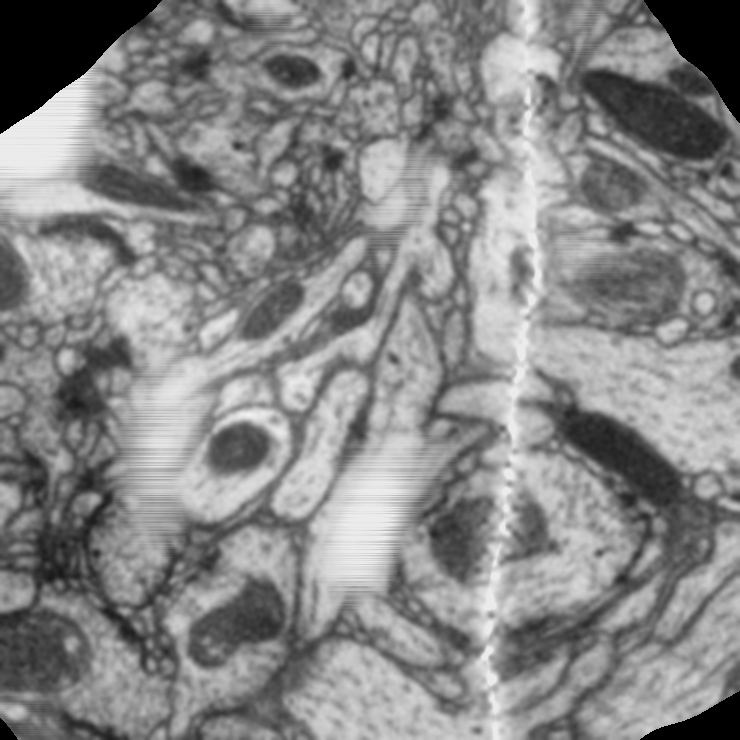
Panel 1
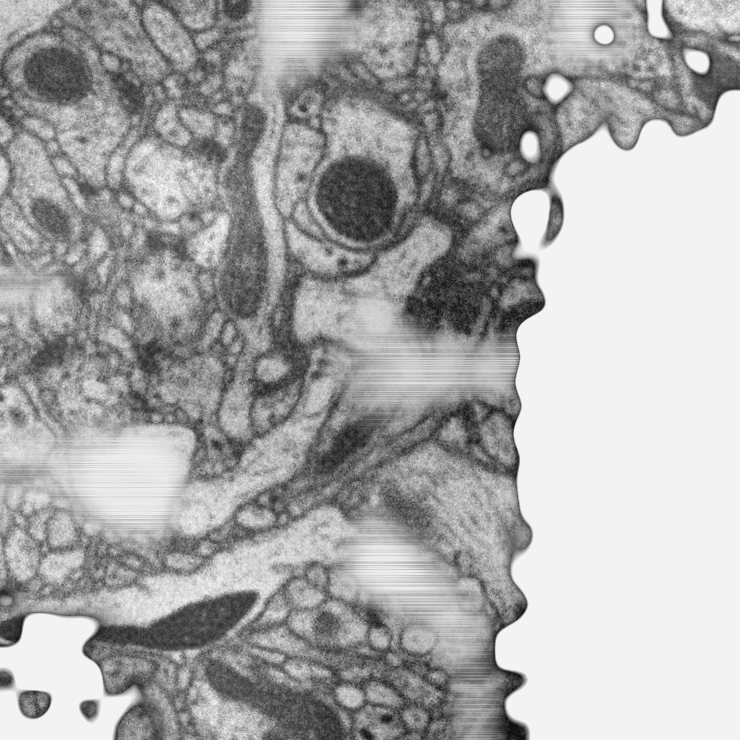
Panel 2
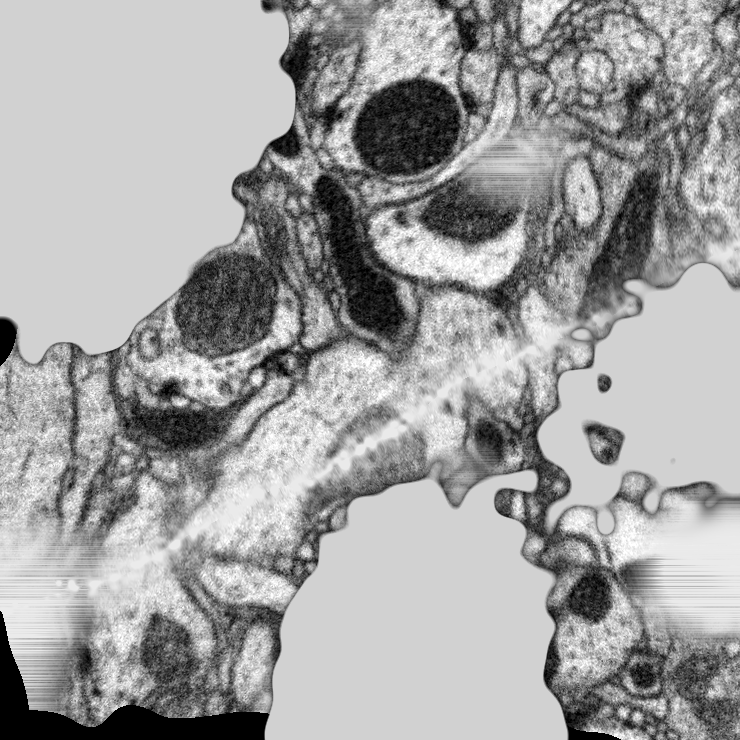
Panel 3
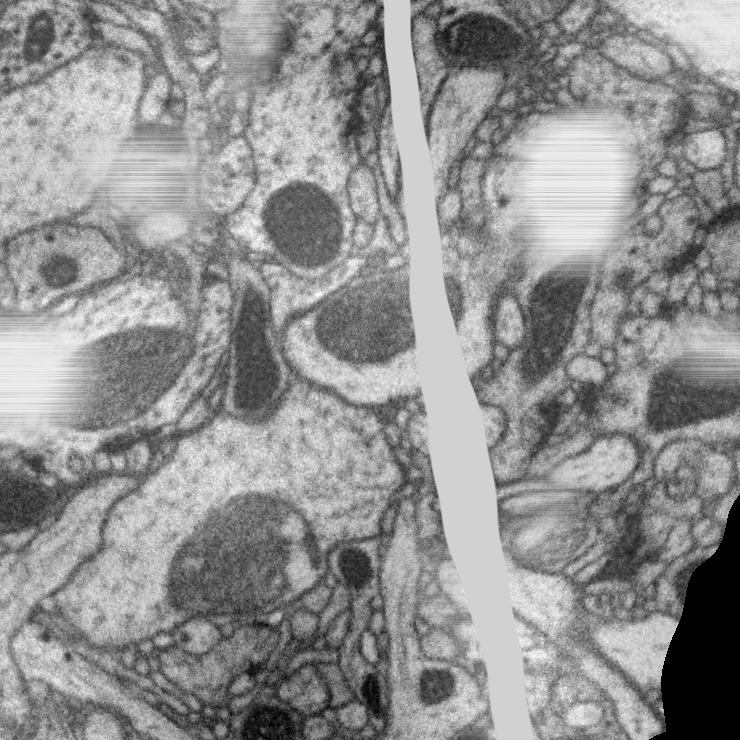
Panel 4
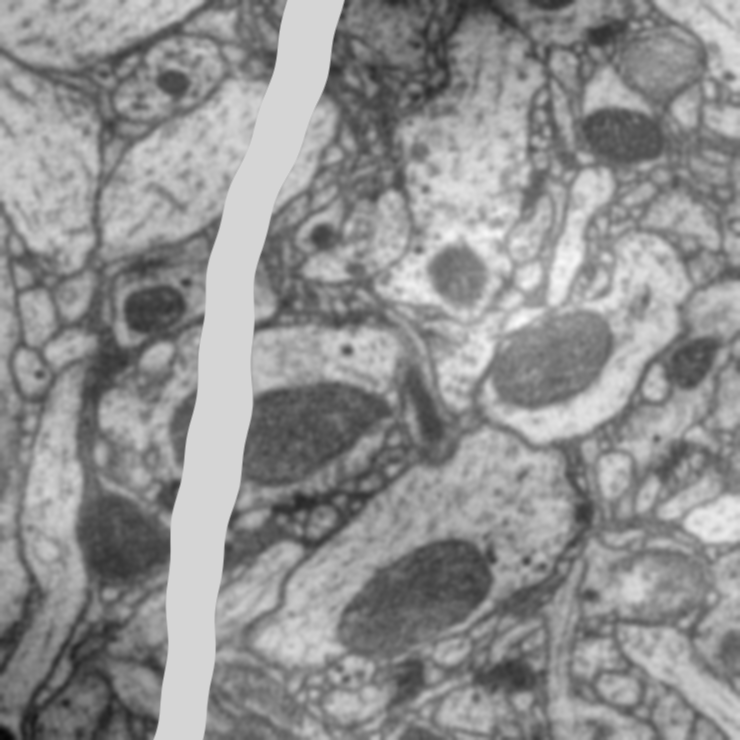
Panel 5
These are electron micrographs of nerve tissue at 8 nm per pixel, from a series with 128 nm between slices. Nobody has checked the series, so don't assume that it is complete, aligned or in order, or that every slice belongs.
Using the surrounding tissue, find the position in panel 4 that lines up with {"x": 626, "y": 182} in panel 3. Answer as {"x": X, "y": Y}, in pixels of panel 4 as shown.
{"x": 543, "y": 283}

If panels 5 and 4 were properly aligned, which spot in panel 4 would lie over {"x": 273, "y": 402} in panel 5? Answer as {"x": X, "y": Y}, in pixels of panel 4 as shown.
{"x": 115, "y": 347}

